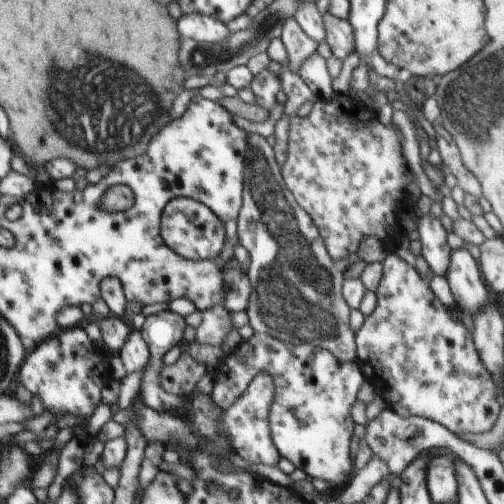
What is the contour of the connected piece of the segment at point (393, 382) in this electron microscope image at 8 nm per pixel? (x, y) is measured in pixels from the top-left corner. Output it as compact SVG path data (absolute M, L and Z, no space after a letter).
M390 251L381 263L383 266L383 275L378 289L375 291L377 296L376 307L370 315L365 316L363 326L355 334L355 343L357 344L356 362L359 363L361 373L364 375L365 380L370 381L377 394L385 398L390 408L404 418L424 417L442 424L442 426L448 428L448 430L455 435L458 433L480 434L488 432L497 423L499 414L501 413L501 406L500 403L498 403L499 383L496 382L495 377L492 376L482 364L480 355L475 347L473 334L466 330L462 322L456 322L456 320L452 318L449 314L449 309L440 303L440 300L432 293L432 289L424 283L418 271L408 264L408 262L404 261L404 259L396 255L396 253Z

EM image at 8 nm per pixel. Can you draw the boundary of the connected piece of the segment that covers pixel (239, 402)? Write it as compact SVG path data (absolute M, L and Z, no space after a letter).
M258 373L249 382L244 393L226 410L221 412L219 430L227 435L232 450L250 464L277 466L281 456L271 437L269 412L274 402L275 382L266 373Z

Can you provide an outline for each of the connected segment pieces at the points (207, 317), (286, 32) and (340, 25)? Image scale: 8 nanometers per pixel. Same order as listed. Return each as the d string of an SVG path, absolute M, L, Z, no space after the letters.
M220 305L213 306L203 313L202 323L196 328L196 339L202 344L218 346L234 330L230 313Z
M292 16L285 20L283 31L279 38L287 50L288 70L298 73L301 62L308 58L318 45L322 42L310 38L298 24L298 21Z
M329 10L323 16L325 24L325 41L330 46L332 54L344 60L355 52L355 34L353 26L348 19L341 19L334 16Z

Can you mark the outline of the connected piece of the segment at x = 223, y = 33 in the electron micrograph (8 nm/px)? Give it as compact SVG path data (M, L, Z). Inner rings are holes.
M197 12L184 13L177 24L182 39L194 39L201 43L223 41L230 33L222 21Z

